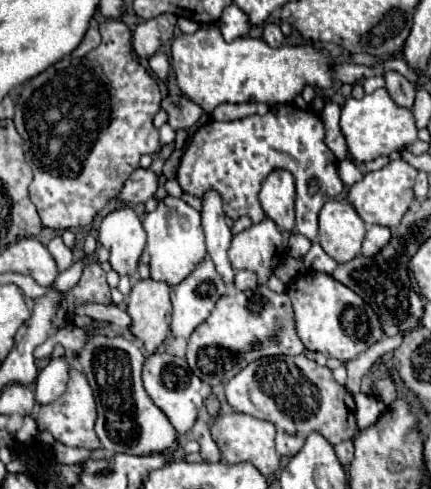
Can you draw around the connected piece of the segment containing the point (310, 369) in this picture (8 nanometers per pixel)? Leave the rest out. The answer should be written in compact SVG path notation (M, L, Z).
M303 354L299 356L299 366L295 362L295 356L267 356L267 358L259 358L259 360L251 362L249 366L245 366L237 376L233 376L227 382L225 396L235 412L243 412L253 418L275 424L275 428L277 428L275 442L277 442L279 456L293 456L301 448L305 436L311 430L321 432L333 446L343 440L353 440L355 434L359 432L355 418L351 418L351 412L355 412L355 402L351 402L353 400L351 392L333 378L329 368L319 366L313 360L307 360Z

